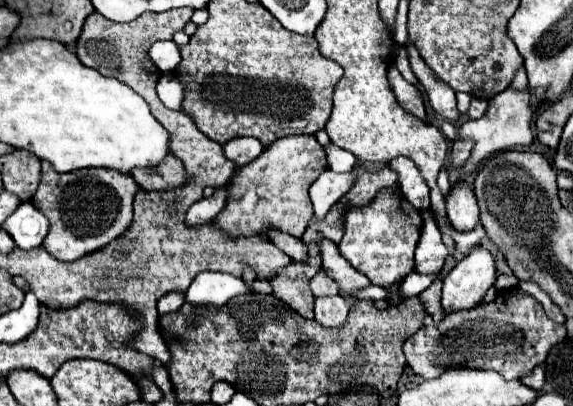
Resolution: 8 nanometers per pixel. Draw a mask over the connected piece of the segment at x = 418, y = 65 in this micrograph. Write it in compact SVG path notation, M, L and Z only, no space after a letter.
M407 39L405 49L409 53L409 63L411 63L415 77L419 79L419 83L425 87L425 91L429 95L431 107L445 119L459 119L459 111L457 111L457 105L455 105L455 91L449 89L449 85L443 85L443 81L439 81L435 77L435 73L421 59L421 55L415 49L411 39Z

